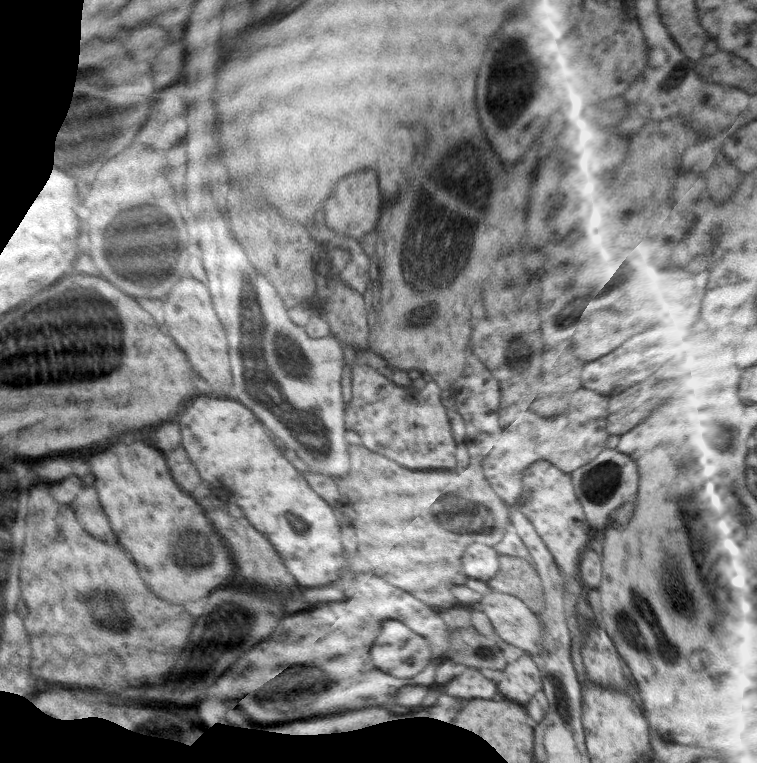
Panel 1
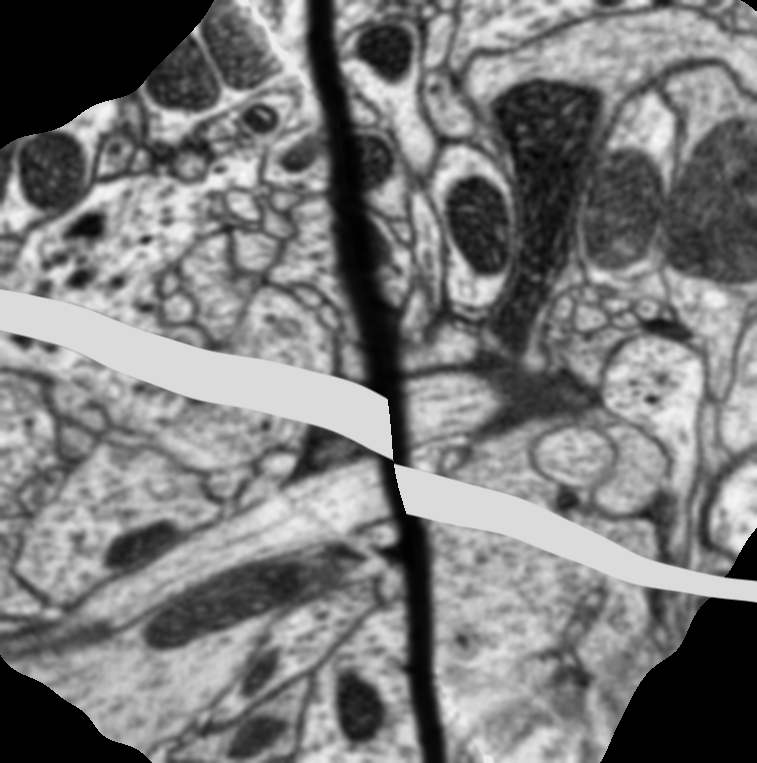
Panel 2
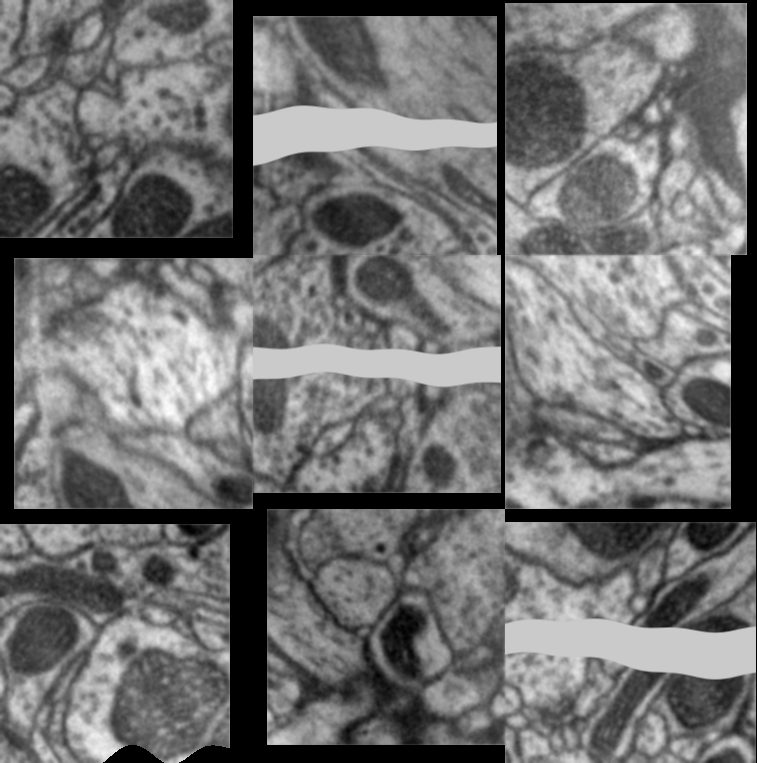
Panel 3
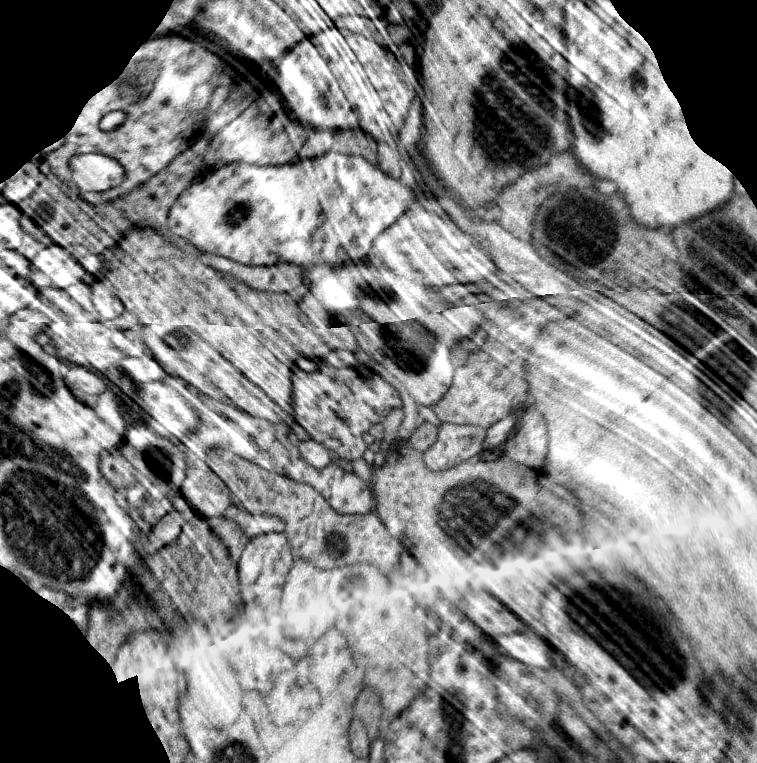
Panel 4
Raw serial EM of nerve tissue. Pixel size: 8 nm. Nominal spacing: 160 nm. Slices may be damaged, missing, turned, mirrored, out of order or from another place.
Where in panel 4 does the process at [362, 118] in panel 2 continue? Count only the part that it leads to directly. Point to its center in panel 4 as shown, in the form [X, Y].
[107, 302]

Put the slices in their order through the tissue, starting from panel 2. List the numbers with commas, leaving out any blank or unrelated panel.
2, 3, 1, 4

